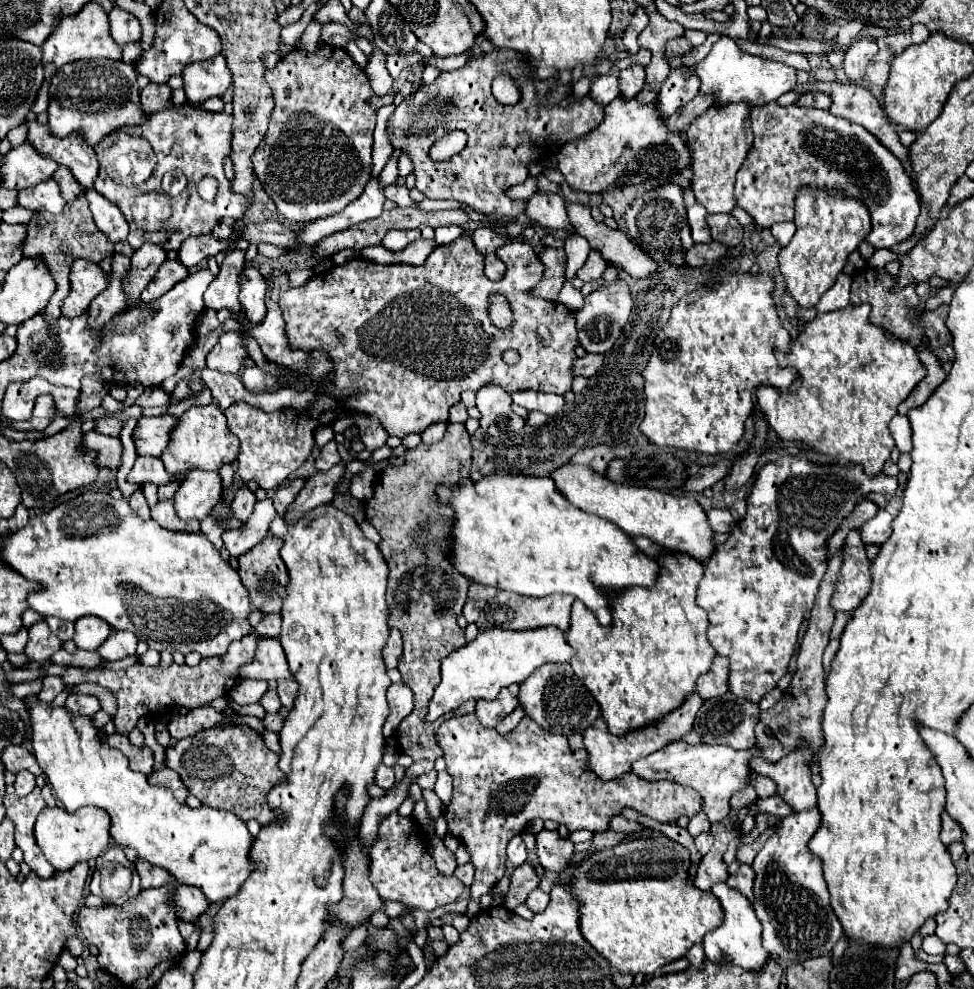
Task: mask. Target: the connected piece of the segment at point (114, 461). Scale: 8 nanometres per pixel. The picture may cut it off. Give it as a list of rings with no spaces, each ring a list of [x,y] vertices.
[[[86,432],[84,434],[84,444],[90,450],[98,452],[98,466],[108,466],[118,470],[120,468],[120,454],[122,454],[122,442],[118,438],[104,436],[100,432]]]

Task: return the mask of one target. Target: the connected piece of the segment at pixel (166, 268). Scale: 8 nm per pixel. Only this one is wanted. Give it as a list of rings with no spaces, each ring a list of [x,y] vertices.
[[[166,260],[162,262],[160,270],[152,278],[152,282],[142,292],[142,302],[154,302],[156,298],[164,296],[174,284],[184,280],[188,276],[188,268],[182,266],[178,260]]]

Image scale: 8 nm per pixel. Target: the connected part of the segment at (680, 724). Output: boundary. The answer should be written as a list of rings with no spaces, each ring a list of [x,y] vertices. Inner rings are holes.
[[[692,692],[676,710],[666,714],[662,720],[656,720],[656,722],[648,724],[646,728],[638,728],[624,736],[610,734],[606,728],[606,722],[602,718],[596,718],[592,722],[592,726],[588,726],[588,730],[582,734],[584,746],[590,756],[590,768],[598,774],[598,778],[606,778],[606,780],[612,780],[612,778],[618,778],[618,776],[630,772],[632,762],[636,762],[638,758],[644,758],[670,742],[678,742],[684,734],[688,734],[694,726],[694,718],[696,718],[696,712],[700,710],[700,706],[702,706],[702,698],[696,692]]]

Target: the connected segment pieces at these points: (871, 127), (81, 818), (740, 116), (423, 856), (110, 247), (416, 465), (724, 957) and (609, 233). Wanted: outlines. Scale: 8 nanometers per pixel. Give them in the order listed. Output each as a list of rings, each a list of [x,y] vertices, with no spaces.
[[[818,82],[818,84],[804,84],[804,86],[798,86],[798,92],[800,94],[804,94],[804,92],[824,92],[824,94],[830,94],[832,96],[832,108],[830,108],[830,112],[834,114],[834,116],[840,116],[840,118],[846,118],[846,120],[850,120],[850,122],[854,122],[854,124],[860,124],[860,126],[864,126],[870,134],[874,134],[876,138],[878,138],[878,142],[882,142],[896,158],[900,158],[900,162],[906,166],[906,170],[910,172],[910,156],[908,156],[908,148],[904,148],[902,144],[900,144],[900,138],[898,138],[898,132],[896,132],[896,128],[888,122],[888,118],[886,118],[886,114],[884,114],[884,110],[880,108],[880,104],[876,102],[876,98],[872,96],[872,92],[870,90],[866,90],[866,88],[862,88],[862,86],[850,86],[850,84],[840,84],[840,82],[832,82],[832,84],[826,84],[826,82]]]
[[[46,808],[40,812],[36,820],[36,838],[38,846],[42,848],[46,860],[56,868],[56,870],[70,870],[76,862],[82,860],[94,860],[100,854],[104,854],[110,846],[110,816],[102,808],[80,808],[76,814],[68,814],[64,808]]]
[[[740,102],[738,106],[722,106],[722,110],[718,110],[718,106],[712,106],[686,130],[688,146],[692,150],[692,192],[696,196],[696,202],[702,204],[708,214],[730,212],[736,206],[732,196],[736,172],[746,160],[752,144],[750,130],[746,130],[748,114],[750,106],[746,106],[746,102]]]
[[[398,812],[388,814],[378,826],[378,838],[370,850],[370,880],[384,900],[400,902],[408,908],[432,912],[440,906],[456,902],[464,892],[464,884],[456,876],[438,874],[428,844],[422,838],[420,826],[412,816],[404,818]]]
[[[84,196],[76,198],[74,202],[68,202],[64,212],[54,216],[50,212],[36,212],[32,216],[32,220],[28,222],[28,238],[26,242],[22,242],[22,252],[24,256],[42,256],[42,260],[48,264],[54,280],[56,280],[56,294],[50,298],[46,310],[44,310],[44,318],[46,322],[50,322],[50,334],[54,332],[54,326],[58,324],[58,318],[62,316],[62,302],[70,292],[70,268],[72,262],[76,258],[84,258],[90,262],[100,264],[108,254],[114,254],[114,244],[110,240],[106,240],[106,236],[96,228],[94,220],[92,220],[92,212],[88,208],[88,202]]]
[[[448,422],[446,434],[440,442],[436,442],[432,446],[420,444],[414,450],[408,450],[402,466],[390,466],[388,470],[384,470],[380,474],[380,478],[376,480],[374,496],[366,504],[366,520],[382,536],[380,552],[390,568],[388,590],[386,590],[386,602],[390,608],[388,626],[398,628],[402,632],[402,640],[404,640],[404,654],[400,658],[398,670],[402,674],[402,682],[414,692],[414,710],[398,726],[396,740],[398,740],[402,752],[412,756],[414,762],[418,762],[418,760],[432,760],[434,762],[442,756],[442,748],[436,742],[436,730],[438,730],[442,720],[426,724],[424,718],[426,718],[434,690],[441,681],[440,660],[446,658],[452,650],[458,650],[466,644],[464,630],[456,624],[456,616],[462,614],[462,606],[466,602],[466,592],[468,592],[470,580],[466,576],[458,574],[454,570],[454,566],[450,564],[450,560],[446,562],[444,554],[448,552],[446,546],[452,544],[450,534],[452,534],[452,524],[454,524],[454,518],[452,518],[454,512],[436,504],[434,490],[438,484],[452,486],[452,484],[458,484],[462,478],[468,478],[470,456],[472,456],[472,444],[470,444],[470,436],[468,436],[464,424]]]
[[[726,884],[712,886],[712,894],[720,900],[720,904],[724,908],[724,922],[722,922],[722,926],[718,926],[716,930],[712,930],[704,936],[702,946],[704,946],[706,958],[716,964],[736,964],[750,972],[764,970],[770,954],[762,946],[762,926],[750,906],[750,902],[738,890],[732,890]]]
[[[568,204],[566,212],[576,232],[590,242],[590,248],[600,252],[608,262],[620,264],[630,276],[646,278],[656,272],[656,262],[634,246],[620,230],[610,230],[606,224],[590,216],[590,208],[582,204]]]

